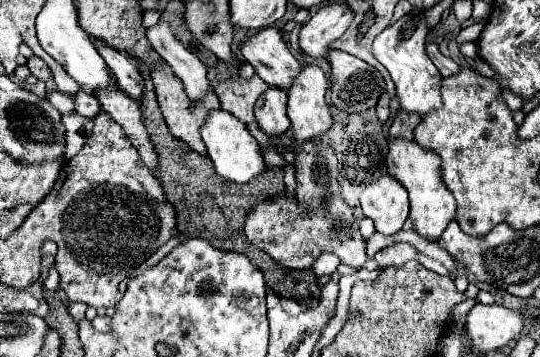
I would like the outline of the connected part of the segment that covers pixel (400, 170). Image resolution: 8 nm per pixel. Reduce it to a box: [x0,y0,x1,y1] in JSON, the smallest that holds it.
[387,138,455,240]

